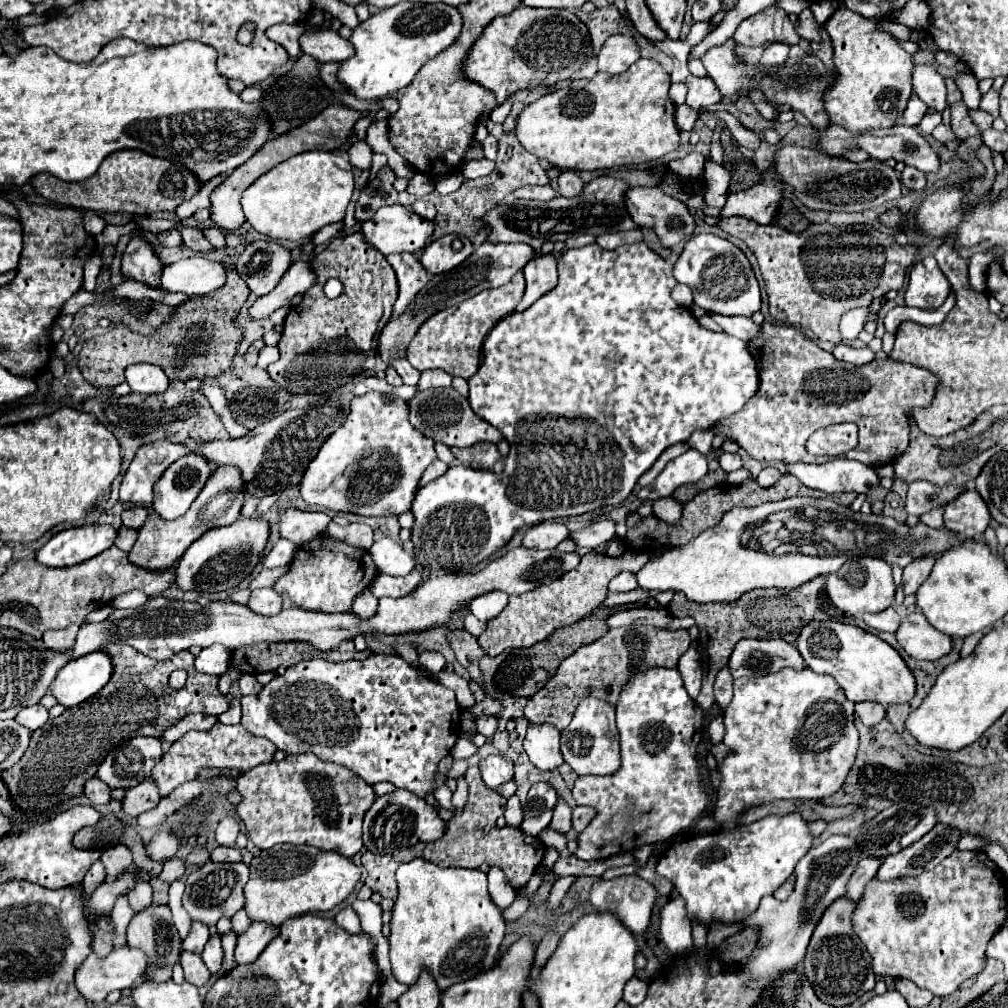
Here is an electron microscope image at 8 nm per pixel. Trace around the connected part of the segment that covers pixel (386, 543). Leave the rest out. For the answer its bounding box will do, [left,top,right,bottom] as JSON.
[370,538,414,576]

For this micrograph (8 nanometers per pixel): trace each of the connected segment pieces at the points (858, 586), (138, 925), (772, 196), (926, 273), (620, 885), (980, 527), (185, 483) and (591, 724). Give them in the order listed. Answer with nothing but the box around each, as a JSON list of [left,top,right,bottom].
[[826,556,894,614],[126,906,182,982],[718,172,784,224],[904,256,952,310],[590,874,658,934],[944,490,990,538],[152,454,212,520],[562,700,620,774]]

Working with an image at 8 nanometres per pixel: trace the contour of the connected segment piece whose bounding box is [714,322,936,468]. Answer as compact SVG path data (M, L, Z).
M764 322L762 330L756 338L748 342L750 354L756 358L760 364L758 372L758 390L756 394L744 404L742 410L736 414L724 418L718 422L714 428L716 434L734 440L744 448L754 460L776 460L784 464L794 464L794 462L806 462L822 464L830 458L808 456L804 450L806 440L810 434L814 434L818 428L840 424L840 422L854 422L860 430L860 444L858 448L850 450L844 458L858 460L862 464L870 464L872 468L878 468L882 464L894 462L906 448L908 448L908 416L910 408L920 406L924 408L930 404L934 398L934 388L936 388L936 376L926 372L924 368L916 368L912 364L902 364L902 362L892 362L886 358L874 358L872 362L864 366L854 366L842 360L836 360L832 352L826 352L814 344L806 334L802 334L800 328L794 326L778 326L772 322Z

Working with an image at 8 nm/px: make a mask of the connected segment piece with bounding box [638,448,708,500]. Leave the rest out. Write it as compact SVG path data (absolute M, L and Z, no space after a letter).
M688 448L682 456L670 460L650 486L640 488L638 498L640 500L664 498L664 496L670 496L682 484L698 482L708 472L706 460L704 454L700 454L694 448Z

